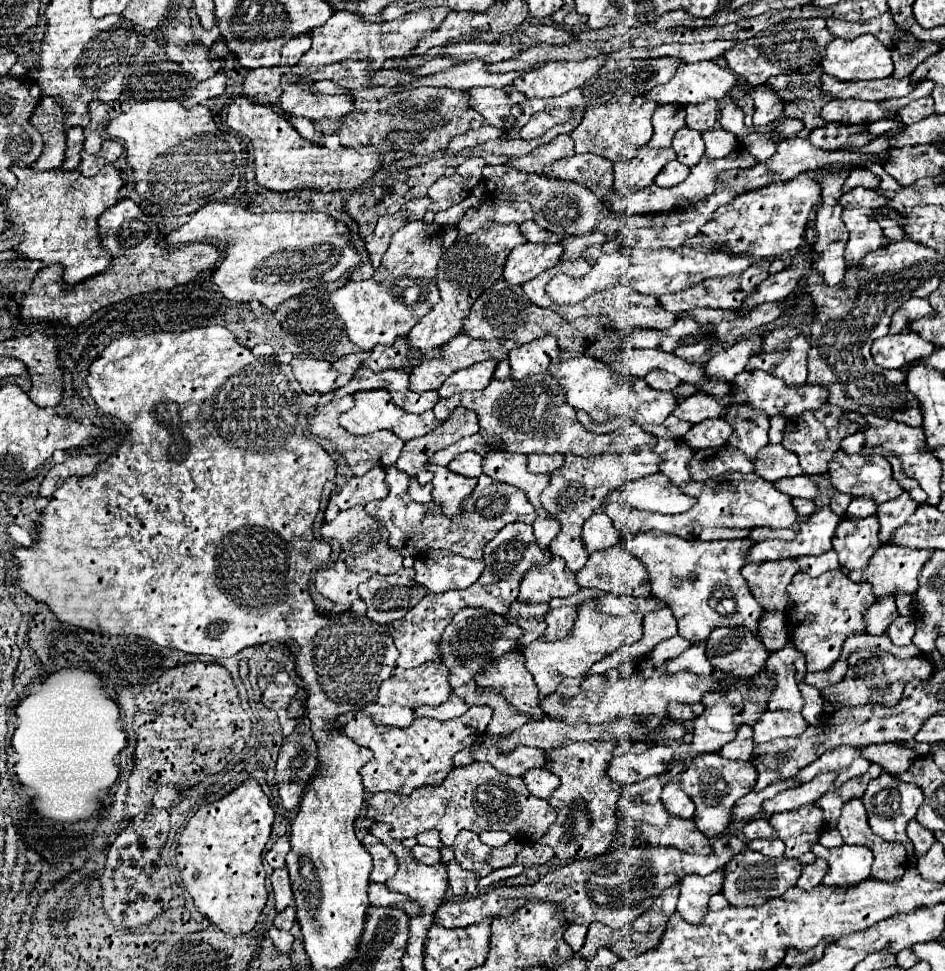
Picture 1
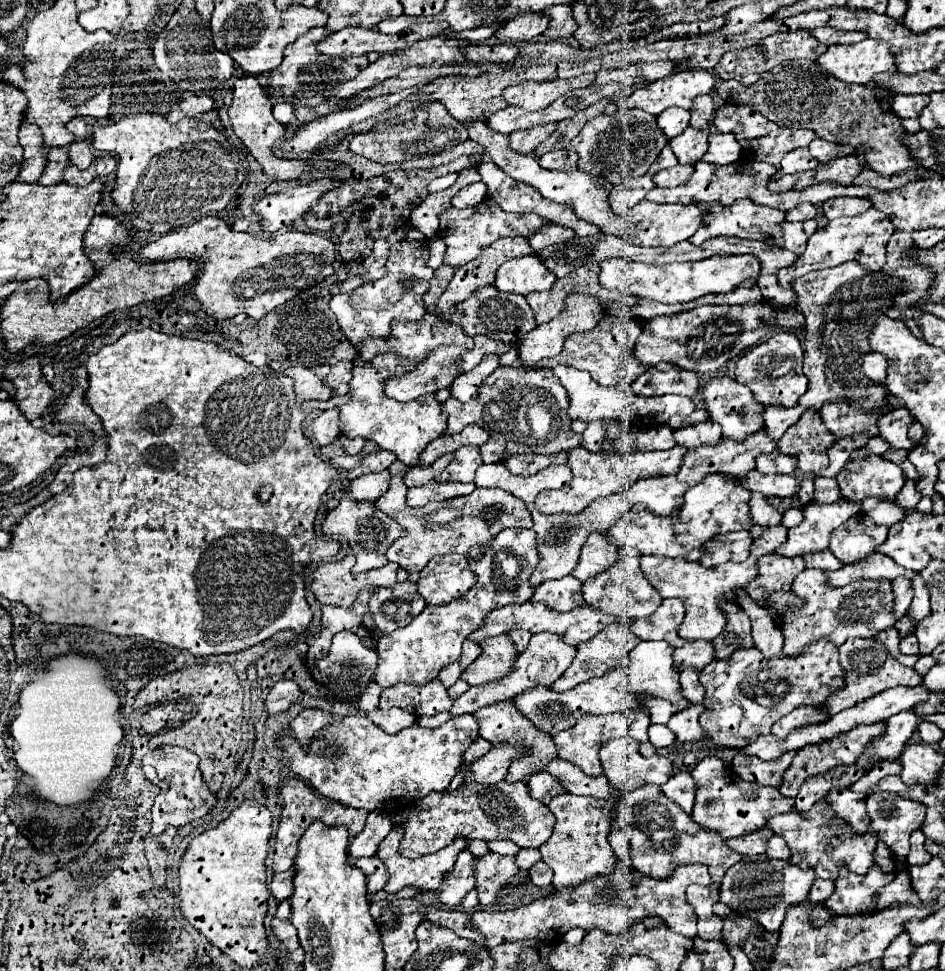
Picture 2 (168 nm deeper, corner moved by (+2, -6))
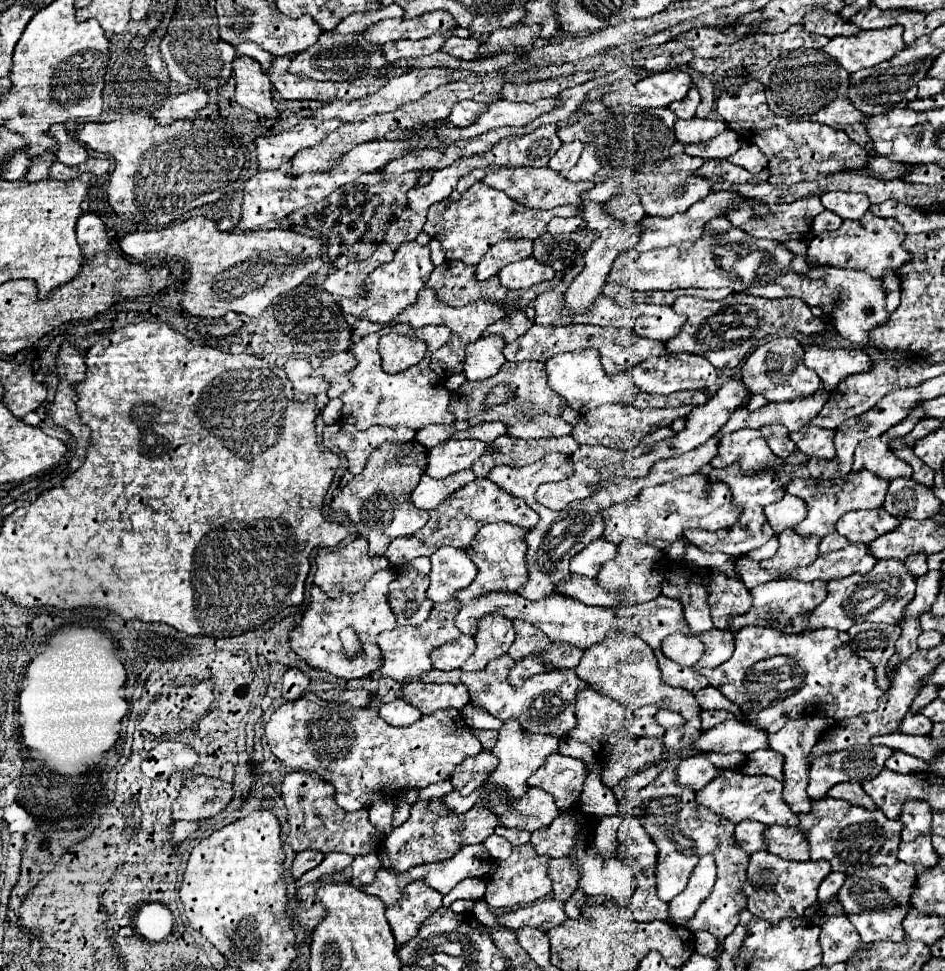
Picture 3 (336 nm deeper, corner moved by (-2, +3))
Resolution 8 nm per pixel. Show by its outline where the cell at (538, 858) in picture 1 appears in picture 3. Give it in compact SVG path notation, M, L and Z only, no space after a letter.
M551 859L549 877L553 879L553 897L559 901L567 901L577 891L579 871L575 869L571 859Z

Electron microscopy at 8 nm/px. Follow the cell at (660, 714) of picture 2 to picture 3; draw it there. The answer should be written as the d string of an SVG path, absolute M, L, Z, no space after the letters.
M611 633L611 637L607 637L607 641L595 645L583 653L579 667L575 667L575 673L583 681L587 681L595 689L599 689L601 693L623 703L629 711L635 711L641 705L657 705L661 709L671 709L671 711L681 713L685 719L685 725L669 728L665 731L663 742L667 751L685 749L691 741L699 737L701 729L699 713L701 713L701 709L699 709L699 705L695 705L695 695L687 693L683 689L663 685L655 655L637 637L633 637L629 633Z

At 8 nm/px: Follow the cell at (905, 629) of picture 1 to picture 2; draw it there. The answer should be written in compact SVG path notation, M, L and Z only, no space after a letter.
M905 634L901 636L901 652L903 654L919 654L919 644L917 644L917 638L915 634Z

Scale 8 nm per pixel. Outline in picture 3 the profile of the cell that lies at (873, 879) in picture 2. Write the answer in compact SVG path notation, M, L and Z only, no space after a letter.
M899 861L895 867L889 869L889 881L887 881L887 885L879 893L875 893L875 911L859 911L859 913L853 913L853 911L857 911L857 903L853 901L851 883L847 881L841 887L837 899L845 907L845 913L847 913L849 921L855 925L855 929L857 929L857 933L859 933L859 937L861 937L863 943L873 943L873 941L895 941L895 943L901 943L905 939L903 919L905 919L905 915L911 909L911 893L913 893L915 881L917 881L915 867Z

